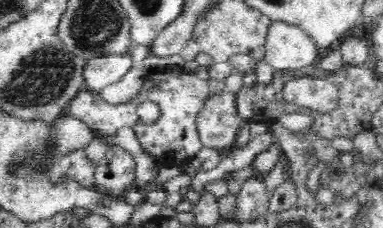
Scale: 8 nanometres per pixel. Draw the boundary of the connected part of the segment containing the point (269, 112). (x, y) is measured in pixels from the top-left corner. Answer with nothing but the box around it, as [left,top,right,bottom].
[233,70,299,124]

